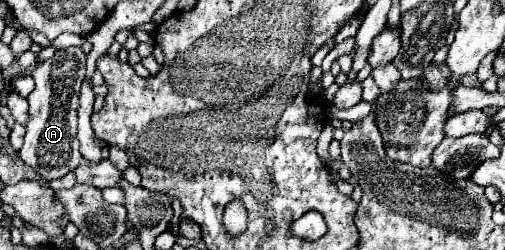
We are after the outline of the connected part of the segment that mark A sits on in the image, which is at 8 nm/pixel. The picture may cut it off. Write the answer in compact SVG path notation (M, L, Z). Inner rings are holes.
M68 47L58 49L54 57L38 63L36 69L32 69L30 73L36 87L28 95L32 117L26 123L26 137L24 147L20 151L20 159L48 181L64 177L68 171L76 169L76 165L82 161L80 143L76 137L76 111L84 69L86 69L86 53L82 51L82 47Z

